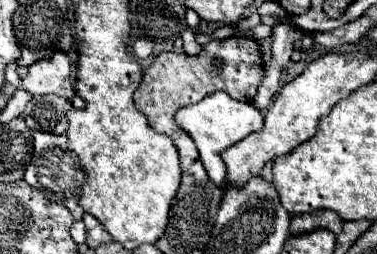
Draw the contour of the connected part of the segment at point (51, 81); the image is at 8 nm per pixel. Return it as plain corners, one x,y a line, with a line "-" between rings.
55,51
49,59
41,59
29,67
29,73
21,79
21,87
31,95
75,96
72,85
72,65
67,53

